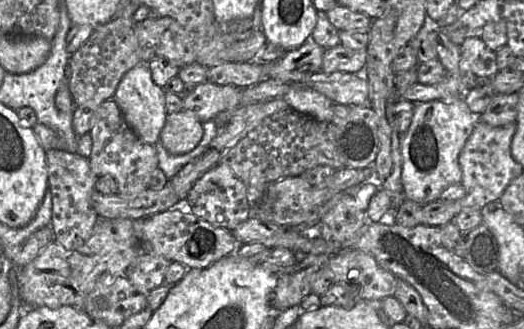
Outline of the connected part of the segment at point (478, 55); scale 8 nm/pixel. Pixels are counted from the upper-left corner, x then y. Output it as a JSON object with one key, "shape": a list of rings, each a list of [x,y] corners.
{"shape":[[[467,37],[460,45],[462,73],[473,73],[480,77],[493,77],[498,71],[496,52],[491,50],[481,38]]]}

